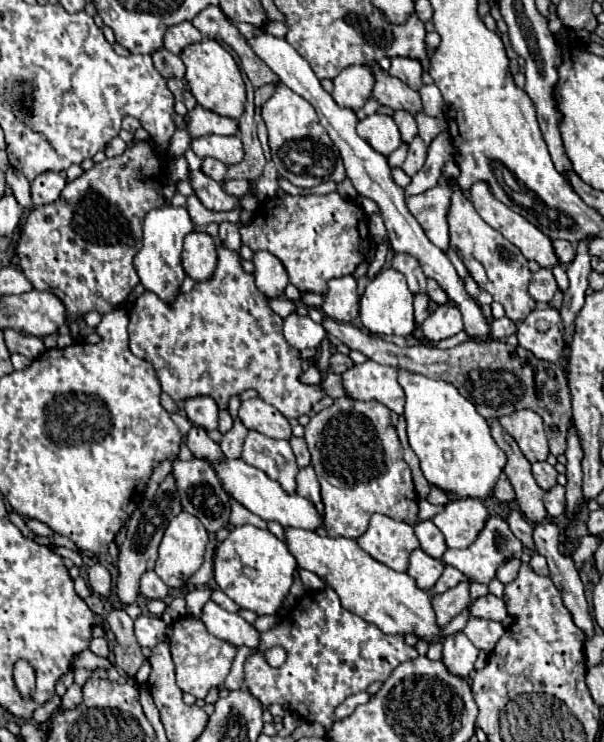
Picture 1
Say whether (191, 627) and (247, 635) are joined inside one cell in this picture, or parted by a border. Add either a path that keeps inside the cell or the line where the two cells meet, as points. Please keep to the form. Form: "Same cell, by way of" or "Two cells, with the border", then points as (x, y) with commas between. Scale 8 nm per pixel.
Two cells, with the border (200, 618), (213, 636), (226, 640), (233, 646), (238, 647)

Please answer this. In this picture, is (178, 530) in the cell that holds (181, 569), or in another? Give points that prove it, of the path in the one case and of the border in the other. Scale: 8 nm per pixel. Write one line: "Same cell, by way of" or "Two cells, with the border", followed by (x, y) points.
Same cell, by way of (181, 550)

